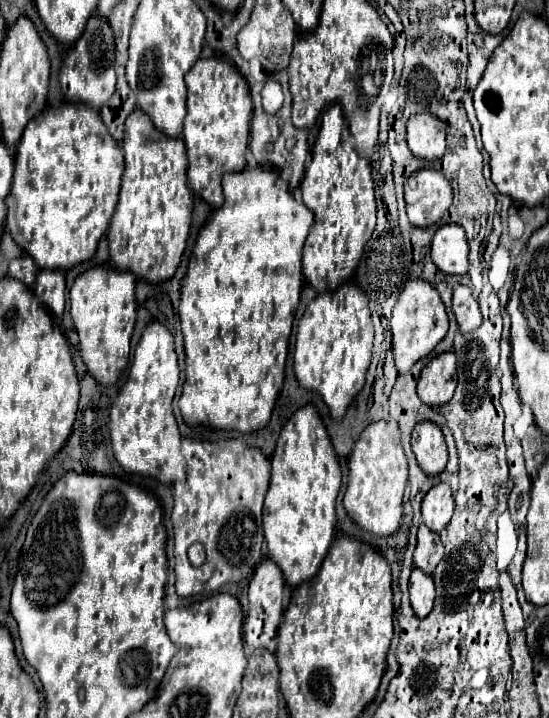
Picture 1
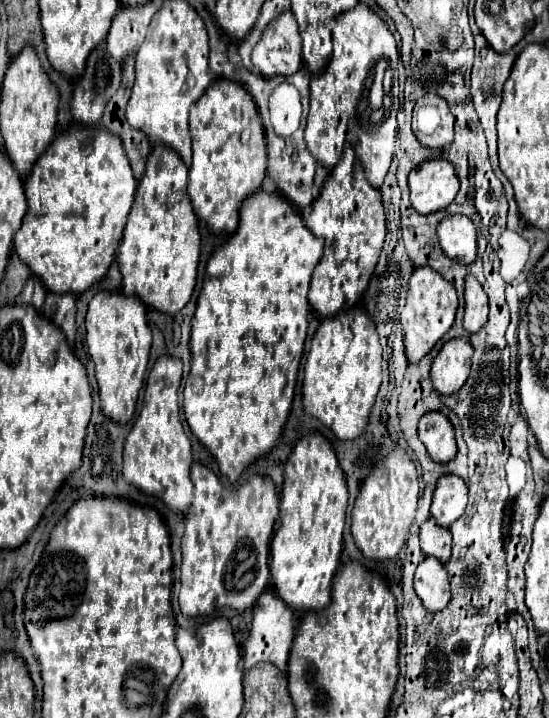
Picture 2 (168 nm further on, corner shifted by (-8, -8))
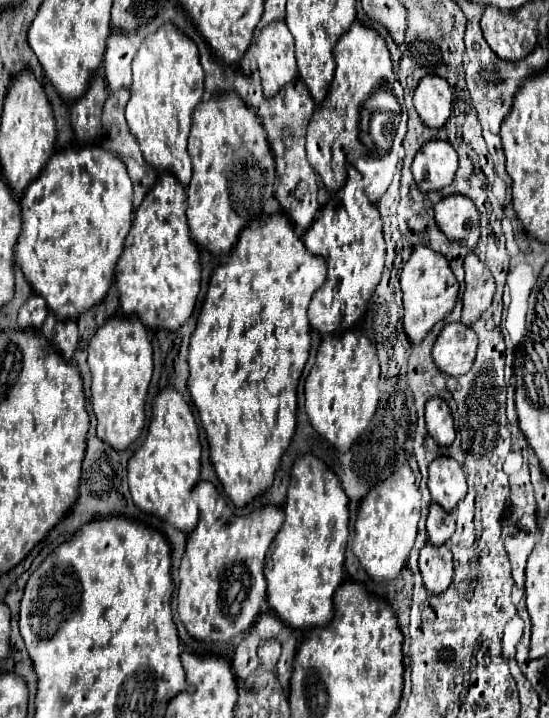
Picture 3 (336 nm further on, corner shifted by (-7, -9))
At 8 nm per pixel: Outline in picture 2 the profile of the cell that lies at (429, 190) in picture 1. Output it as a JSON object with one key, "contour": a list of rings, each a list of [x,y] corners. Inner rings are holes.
{"contour":[[[445,158],[425,160],[409,174],[411,202],[419,214],[431,214],[447,208],[459,192],[455,166]]]}

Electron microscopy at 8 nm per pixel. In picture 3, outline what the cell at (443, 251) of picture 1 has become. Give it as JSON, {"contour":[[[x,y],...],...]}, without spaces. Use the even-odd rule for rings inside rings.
{"contour":[[[450,195],[436,207],[436,223],[448,241],[474,249],[480,239],[480,217],[474,203],[462,195]]]}

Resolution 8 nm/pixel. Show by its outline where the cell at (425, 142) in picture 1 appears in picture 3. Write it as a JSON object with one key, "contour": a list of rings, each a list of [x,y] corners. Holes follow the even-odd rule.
{"contour":[[[430,75],[414,91],[414,107],[428,129],[442,129],[452,115],[452,91],[444,79]]]}

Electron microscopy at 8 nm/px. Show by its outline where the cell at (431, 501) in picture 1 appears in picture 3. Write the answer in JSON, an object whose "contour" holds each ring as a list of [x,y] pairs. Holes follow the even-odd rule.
{"contour":[[[448,457],[436,459],[430,465],[428,489],[430,489],[432,499],[444,511],[450,513],[466,497],[466,475],[454,459],[448,459]]]}

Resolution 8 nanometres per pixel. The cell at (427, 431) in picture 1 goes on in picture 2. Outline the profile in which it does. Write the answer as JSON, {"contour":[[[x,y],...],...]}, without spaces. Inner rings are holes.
{"contour":[[[437,410],[427,412],[419,420],[419,440],[425,444],[429,456],[439,464],[447,464],[455,458],[455,432],[445,414]]]}

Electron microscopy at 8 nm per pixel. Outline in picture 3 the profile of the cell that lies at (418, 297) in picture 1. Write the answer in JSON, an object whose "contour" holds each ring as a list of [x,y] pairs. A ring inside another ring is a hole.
{"contour":[[[414,247],[408,263],[400,273],[400,285],[404,299],[404,331],[408,339],[418,345],[436,323],[444,321],[452,313],[458,299],[458,281],[442,255],[428,251],[428,247]]]}

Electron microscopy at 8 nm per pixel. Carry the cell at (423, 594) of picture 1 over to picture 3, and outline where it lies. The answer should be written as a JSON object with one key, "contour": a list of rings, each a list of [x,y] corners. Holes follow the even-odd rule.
{"contour":[[[426,543],[426,547],[420,551],[418,567],[424,585],[432,595],[440,595],[452,585],[454,569],[448,547],[434,547]]]}

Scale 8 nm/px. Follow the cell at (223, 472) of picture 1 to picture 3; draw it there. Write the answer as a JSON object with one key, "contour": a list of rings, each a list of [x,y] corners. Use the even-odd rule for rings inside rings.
{"contour":[[[198,481],[192,489],[192,495],[198,501],[200,519],[196,527],[188,533],[186,553],[180,565],[178,615],[194,639],[228,641],[250,629],[254,619],[260,615],[262,601],[266,599],[266,579],[262,573],[262,563],[272,539],[276,537],[276,533],[284,523],[284,511],[278,505],[264,505],[246,517],[238,517],[226,505],[222,495],[216,491],[216,487],[210,481]]]}

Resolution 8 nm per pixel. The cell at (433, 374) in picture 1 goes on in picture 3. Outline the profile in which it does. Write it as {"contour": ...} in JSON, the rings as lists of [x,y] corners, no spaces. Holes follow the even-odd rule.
{"contour":[[[450,323],[442,329],[434,343],[432,357],[440,373],[458,377],[470,371],[476,357],[478,337],[474,331],[462,323]]]}

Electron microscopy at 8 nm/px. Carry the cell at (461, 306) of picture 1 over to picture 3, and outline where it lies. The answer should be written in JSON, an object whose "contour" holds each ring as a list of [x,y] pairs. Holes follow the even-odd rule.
{"contour":[[[468,255],[464,263],[466,271],[466,291],[464,291],[464,307],[462,307],[462,323],[468,327],[480,319],[480,315],[492,305],[494,297],[494,279],[480,257]]]}

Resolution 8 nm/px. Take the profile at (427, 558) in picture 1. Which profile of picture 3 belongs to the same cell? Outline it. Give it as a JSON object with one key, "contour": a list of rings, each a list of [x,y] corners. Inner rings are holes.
{"contour":[[[438,503],[430,505],[430,513],[426,519],[426,533],[428,533],[428,541],[436,547],[444,545],[456,529],[456,521],[454,515],[448,511],[442,511],[442,507],[438,507]]]}

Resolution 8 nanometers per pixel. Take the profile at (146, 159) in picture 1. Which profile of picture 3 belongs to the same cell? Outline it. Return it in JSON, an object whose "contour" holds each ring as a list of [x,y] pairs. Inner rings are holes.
{"contour":[[[164,171],[136,209],[116,265],[122,311],[126,315],[138,315],[152,329],[178,329],[192,315],[200,291],[200,255],[190,239],[184,211],[186,187],[170,171]]]}

